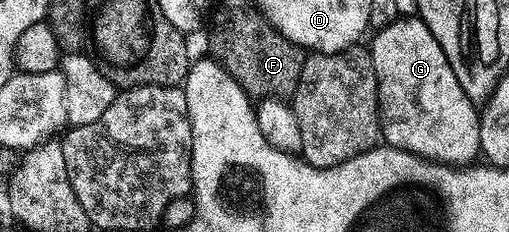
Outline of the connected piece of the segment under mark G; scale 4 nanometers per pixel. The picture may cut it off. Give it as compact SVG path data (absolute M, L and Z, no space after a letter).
M401 17L390 25L379 28L373 34L376 36L372 39L372 47L370 46L372 64L374 65L374 73L376 74L376 102L378 104L383 142L389 147L396 147L400 151L408 151L412 155L421 155L424 159L434 159L438 163L449 165L471 164L475 160L472 158L477 158L480 155L480 116L477 104L473 100L468 99L462 89L462 85L458 85L458 77L454 77L454 69L450 69L450 61L446 61L446 53L442 53L442 45L438 45L438 41L434 41L434 33L430 33L430 29L420 18L411 18Z

